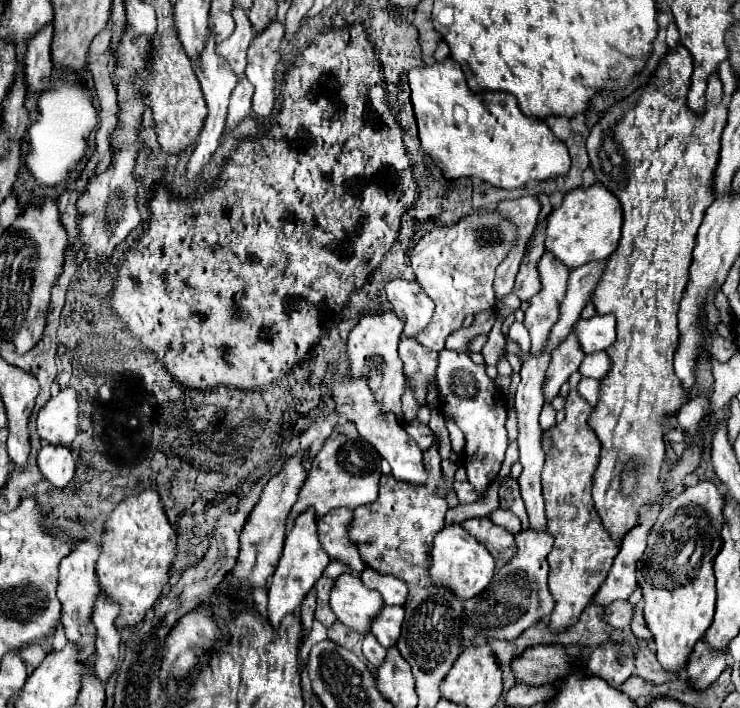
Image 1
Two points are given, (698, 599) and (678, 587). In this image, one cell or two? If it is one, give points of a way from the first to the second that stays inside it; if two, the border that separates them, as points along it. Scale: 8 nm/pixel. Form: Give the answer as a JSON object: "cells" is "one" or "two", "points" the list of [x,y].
{"cells":"one","points":[[686,599]]}

